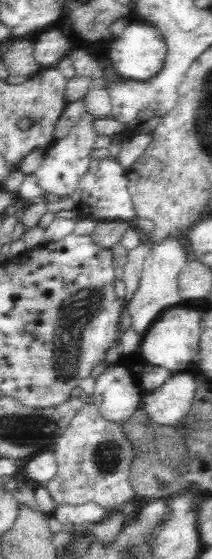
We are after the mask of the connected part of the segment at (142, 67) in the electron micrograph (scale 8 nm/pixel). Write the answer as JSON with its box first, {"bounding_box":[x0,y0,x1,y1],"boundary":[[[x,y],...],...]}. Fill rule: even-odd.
{"bounding_box":[109,23,167,80],"boundary":[[[131,23],[109,43],[109,59],[125,79],[146,80],[165,63],[167,47],[161,31],[152,24]]]}

